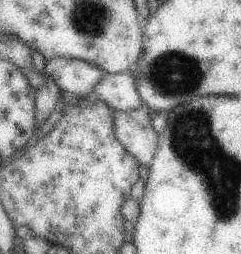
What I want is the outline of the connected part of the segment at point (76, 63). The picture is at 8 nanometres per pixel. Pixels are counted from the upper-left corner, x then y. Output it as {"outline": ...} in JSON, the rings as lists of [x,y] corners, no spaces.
{"outline":[[[61,57],[46,59],[44,75],[52,79],[63,93],[83,98],[93,93],[107,75],[107,70],[87,60]]]}

